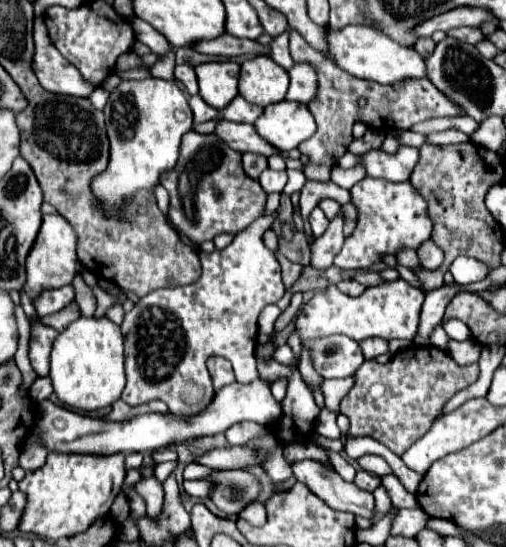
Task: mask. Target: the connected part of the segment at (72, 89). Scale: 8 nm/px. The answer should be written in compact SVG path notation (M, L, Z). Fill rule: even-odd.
M35 16L35 58L33 70L45 90L75 98L89 98L97 84L87 82L81 72L69 64L53 46L43 18Z

